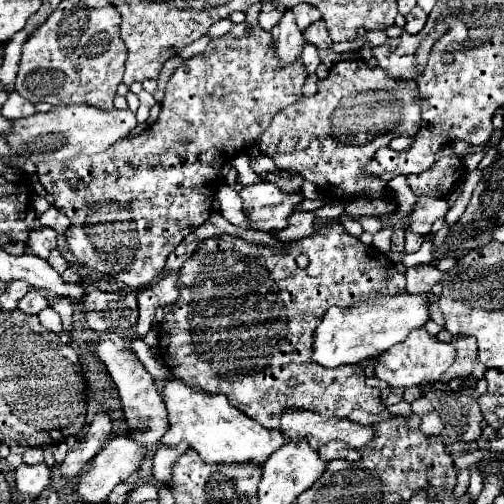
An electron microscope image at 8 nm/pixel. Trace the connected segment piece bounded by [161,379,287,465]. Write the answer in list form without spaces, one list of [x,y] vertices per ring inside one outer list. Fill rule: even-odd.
[[[171,379],[167,383],[167,387],[165,387],[165,405],[167,405],[167,413],[169,413],[169,431],[163,435],[161,443],[163,445],[177,445],[179,441],[187,441],[199,453],[199,457],[205,463],[225,463],[225,465],[251,463],[251,465],[263,465],[273,451],[277,451],[281,445],[287,443],[287,439],[285,439],[285,435],[281,431],[261,427],[257,421],[249,419],[245,413],[241,413],[239,409],[229,405],[227,397],[223,397],[223,395],[207,395],[207,393],[187,389],[187,385],[179,383],[179,379]]]

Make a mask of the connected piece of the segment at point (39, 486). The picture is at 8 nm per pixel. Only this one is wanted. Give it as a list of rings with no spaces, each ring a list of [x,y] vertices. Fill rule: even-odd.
[[[45,463],[41,465],[19,465],[15,469],[15,489],[21,495],[39,495],[51,479],[51,471],[47,469]]]

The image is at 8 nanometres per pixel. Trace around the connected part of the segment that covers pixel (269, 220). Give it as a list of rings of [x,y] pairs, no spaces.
[[[271,183],[243,187],[239,197],[243,199],[243,213],[249,219],[251,229],[267,233],[283,229],[283,225],[287,225],[287,217],[303,201],[301,193],[281,193],[281,189]]]

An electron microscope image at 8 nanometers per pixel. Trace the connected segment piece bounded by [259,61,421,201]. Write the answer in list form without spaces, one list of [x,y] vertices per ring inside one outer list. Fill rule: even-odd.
[[[339,61],[331,67],[329,77],[319,81],[319,93],[313,97],[301,97],[297,103],[275,115],[269,129],[259,139],[263,155],[271,157],[281,169],[295,169],[303,179],[311,181],[319,189],[363,189],[363,191],[333,191],[333,199],[349,201],[353,197],[379,199],[387,191],[387,185],[373,177],[359,177],[359,169],[371,161],[373,153],[387,147],[393,137],[413,137],[419,129],[421,109],[415,99],[415,81],[391,81],[381,67],[369,69],[365,61]]]

